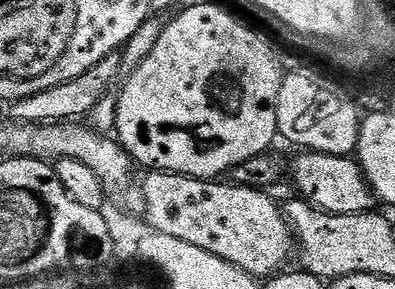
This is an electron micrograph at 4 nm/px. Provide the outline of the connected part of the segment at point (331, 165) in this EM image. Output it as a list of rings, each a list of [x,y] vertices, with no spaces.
[[[311,152],[297,154],[297,158],[290,162],[290,182],[292,178],[297,192],[300,193],[297,195],[303,201],[312,203],[319,210],[342,216],[367,214],[377,209],[378,199],[355,157]]]

